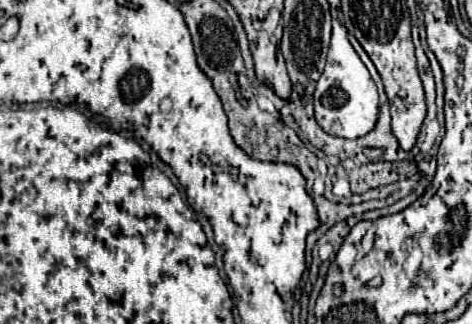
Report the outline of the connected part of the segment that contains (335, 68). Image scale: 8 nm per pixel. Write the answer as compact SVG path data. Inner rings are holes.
M338 18L332 20L332 43L330 43L324 73L316 83L314 111L316 111L318 125L328 135L344 137L344 139L364 137L366 133L374 129L376 119L378 119L378 89L366 65L362 63L362 59L350 45L348 31Z

